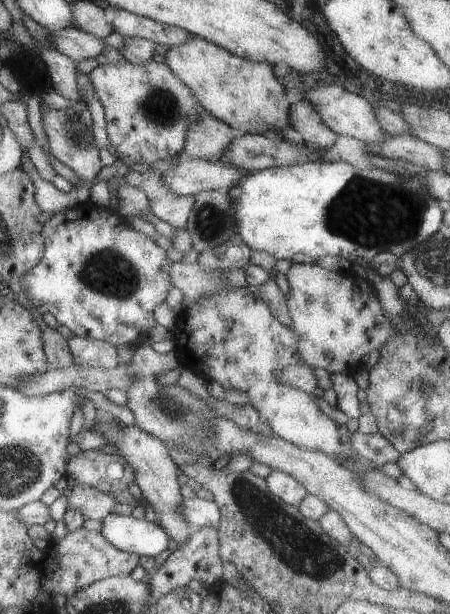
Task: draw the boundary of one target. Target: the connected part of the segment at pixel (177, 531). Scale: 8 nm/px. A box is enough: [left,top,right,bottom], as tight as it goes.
[89,413,196,548]

